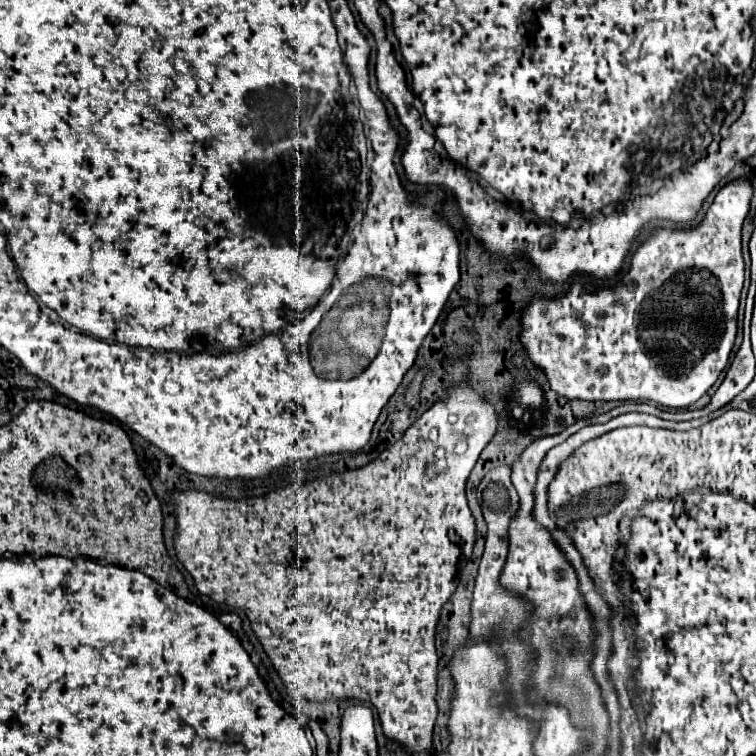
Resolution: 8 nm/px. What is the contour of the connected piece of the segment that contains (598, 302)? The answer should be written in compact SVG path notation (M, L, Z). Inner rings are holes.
M736 179L718 191L696 229L656 229L656 233L636 249L630 271L614 287L592 289L586 283L574 283L574 287L556 301L534 299L522 315L520 341L530 359L546 371L552 391L566 399L632 399L670 409L686 409L696 403L716 383L734 347L738 301L744 283L740 229L750 211L750 197L750 181Z

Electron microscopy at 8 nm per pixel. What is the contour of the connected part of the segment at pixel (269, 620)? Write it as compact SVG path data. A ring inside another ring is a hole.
M452 389L450 397L434 403L406 433L400 441L390 445L370 461L368 465L346 471L346 473L334 473L322 479L314 479L302 487L296 489L280 489L274 493L268 493L266 497L246 499L246 501L230 501L212 497L204 491L186 491L186 493L174 493L176 503L176 557L178 561L188 569L188 573L194 577L194 583L200 593L208 595L216 603L226 603L230 607L242 609L252 625L252 631L260 639L264 651L272 659L276 671L284 679L286 687L290 689L292 697L296 699L312 699L312 701L326 701L326 699L344 699L354 697L360 701L368 701L378 709L384 735L398 741L400 745L406 745L410 751L422 751L428 749L432 743L432 729L436 721L436 647L434 647L434 633L436 623L440 617L442 605L450 599L458 585L458 571L464 567L464 563L470 559L474 541L476 541L476 525L474 517L468 509L464 487L470 471L474 469L482 449L488 445L492 435L496 433L498 415L496 411L472 389ZM448 453L448 467L446 463L438 465L438 455ZM434 465L434 473L428 475L426 469Z

